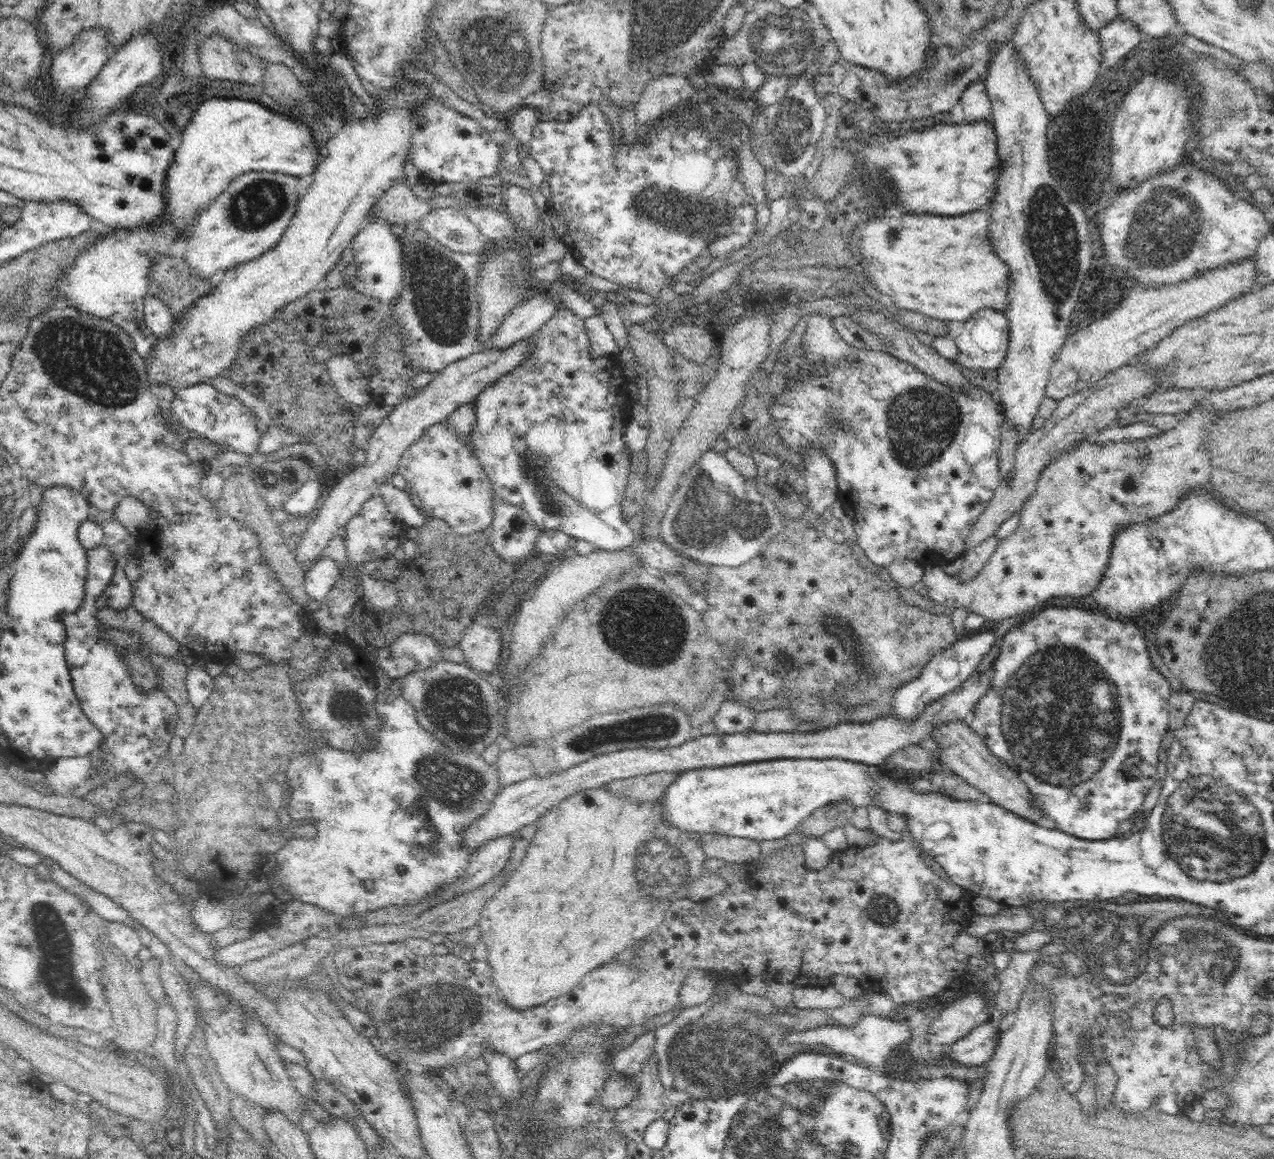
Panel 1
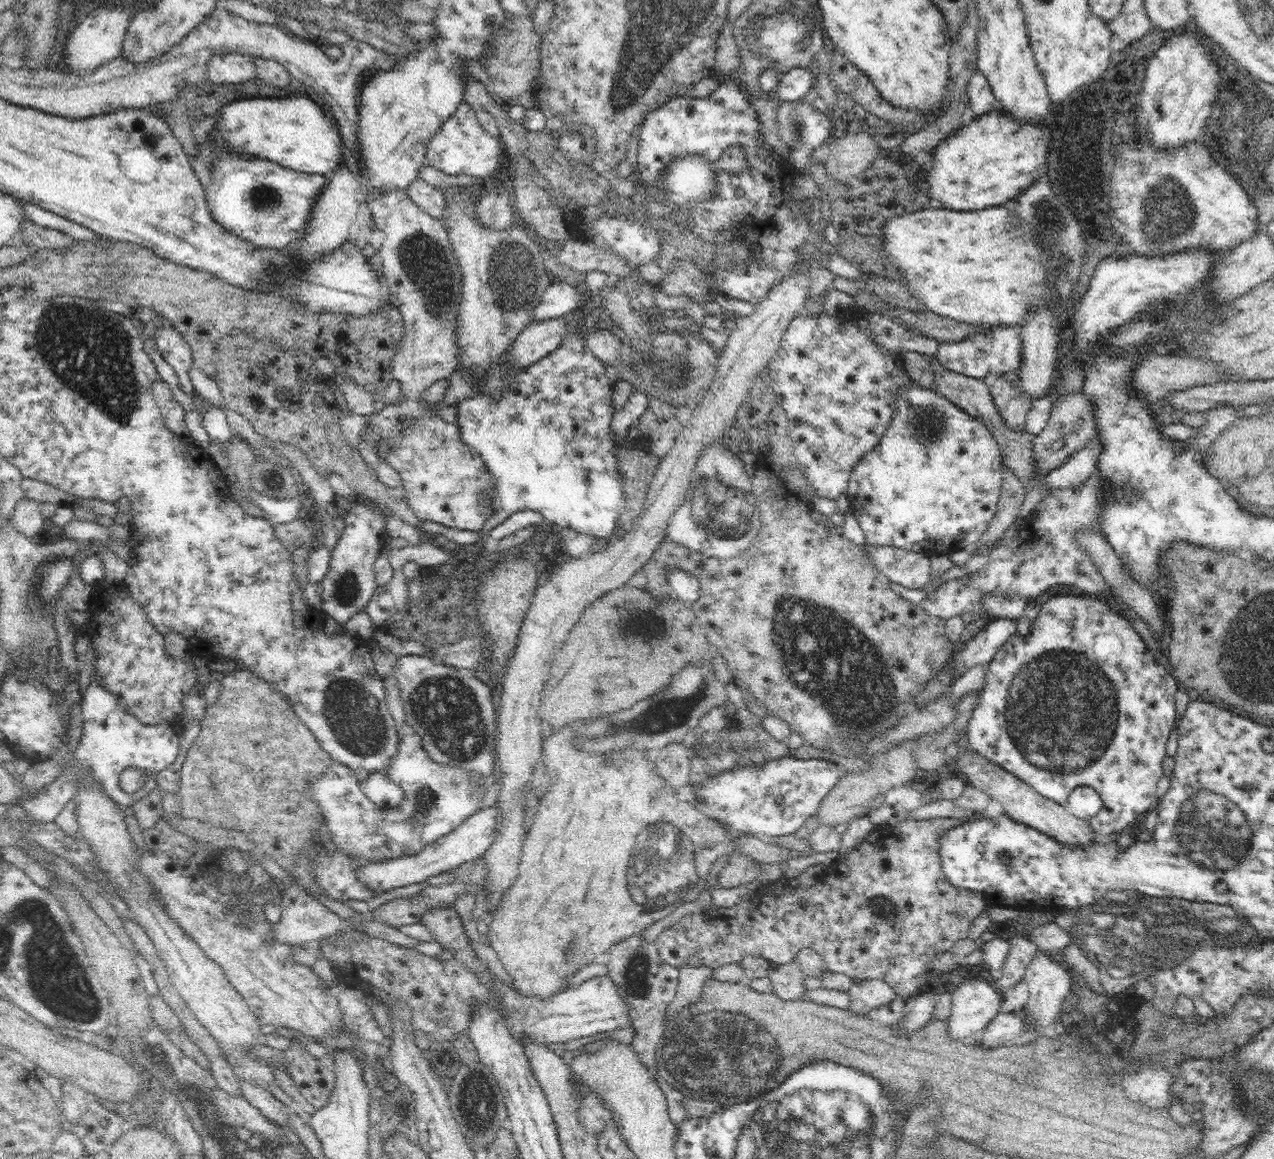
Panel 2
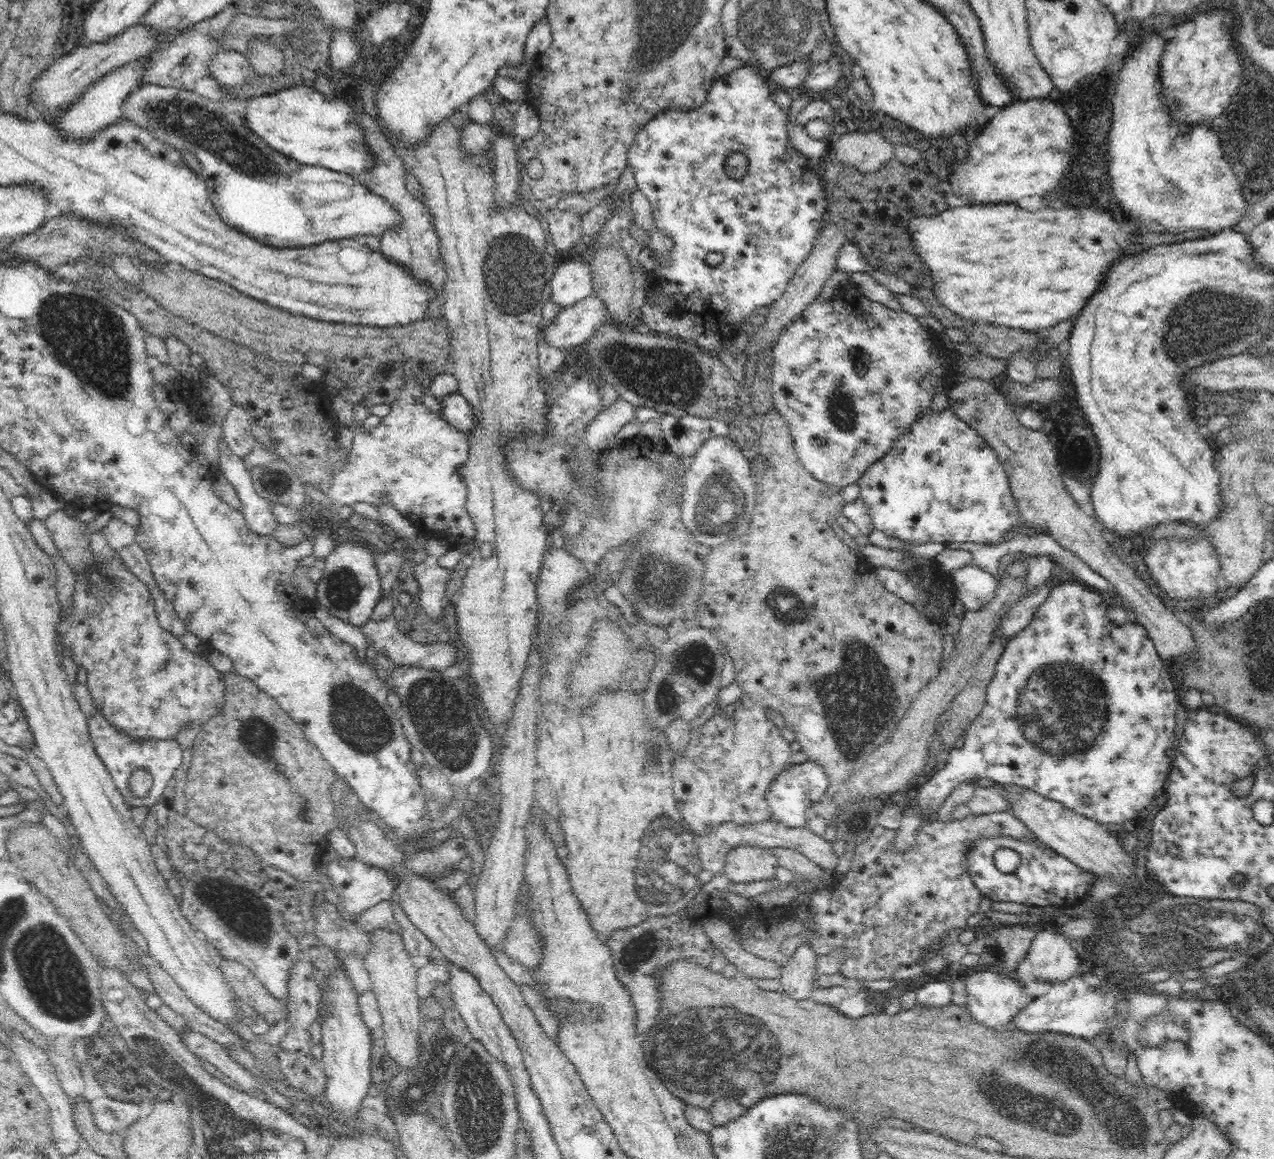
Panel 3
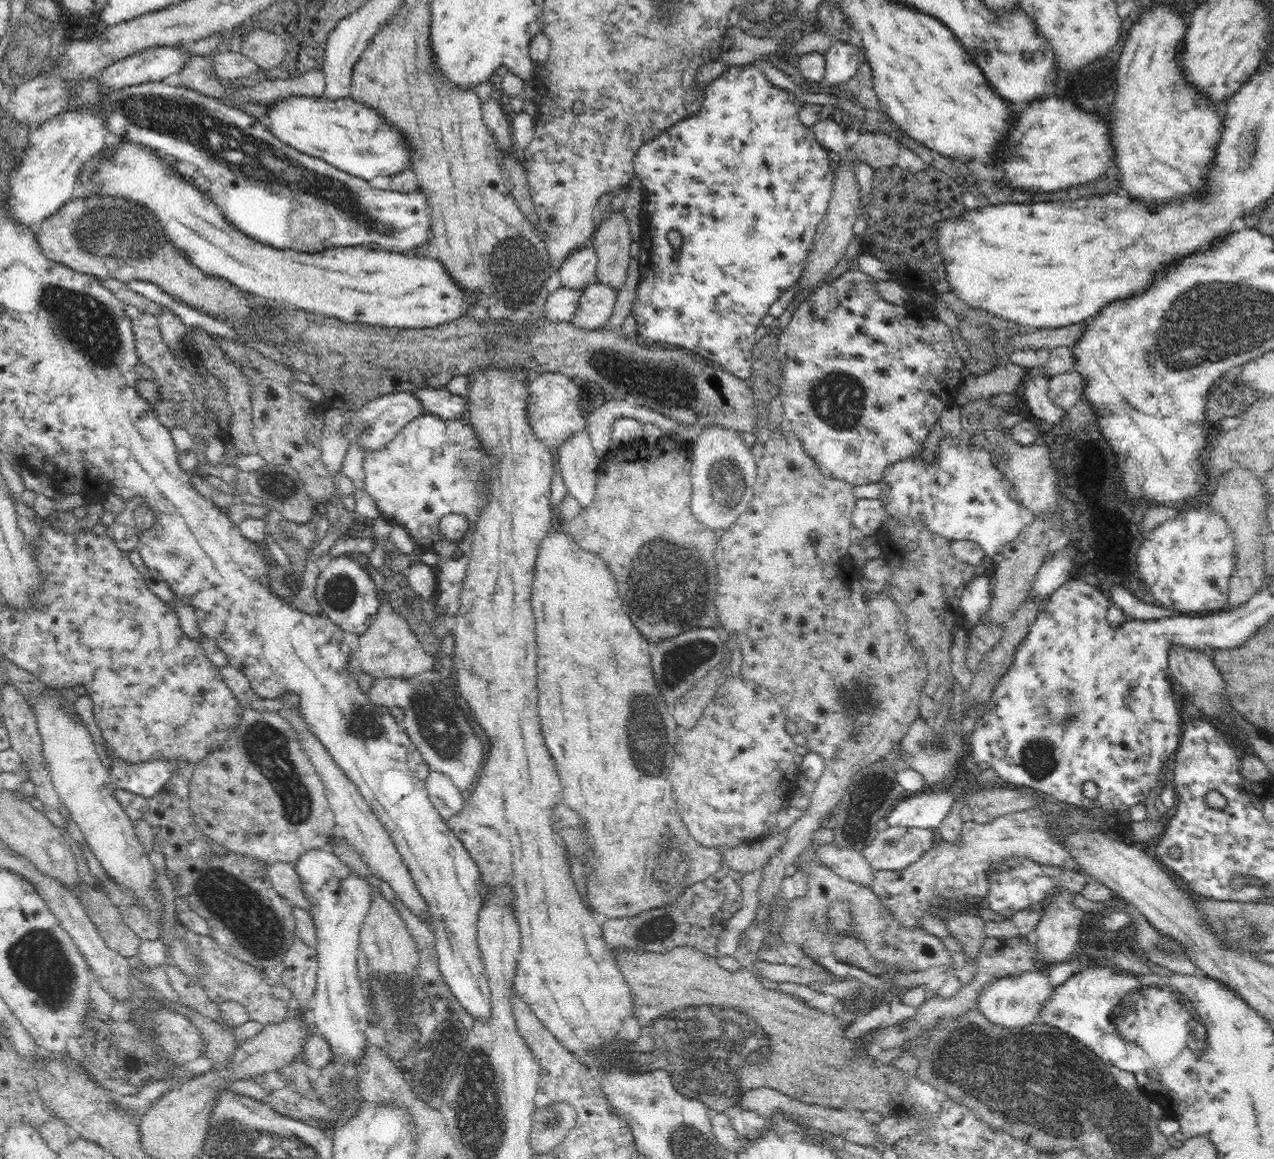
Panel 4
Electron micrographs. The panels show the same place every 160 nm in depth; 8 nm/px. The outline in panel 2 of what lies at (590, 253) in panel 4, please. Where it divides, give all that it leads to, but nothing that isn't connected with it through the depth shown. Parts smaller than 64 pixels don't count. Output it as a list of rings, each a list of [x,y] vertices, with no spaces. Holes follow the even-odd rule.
[[[557,276],[549,284],[539,303],[534,307],[531,320],[558,318],[562,314],[568,314],[568,312],[578,309],[581,303],[582,295]]]

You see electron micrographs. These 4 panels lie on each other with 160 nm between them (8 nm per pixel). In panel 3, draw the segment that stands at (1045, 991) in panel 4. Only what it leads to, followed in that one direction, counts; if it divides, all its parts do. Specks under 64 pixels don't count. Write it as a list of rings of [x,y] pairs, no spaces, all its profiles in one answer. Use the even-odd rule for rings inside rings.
[[[977,971],[965,978],[966,992],[968,992],[967,1008],[976,1022],[988,1027],[1010,1028],[1016,1014],[1028,1006],[1033,998],[1027,992],[1015,975],[996,973],[991,971]]]

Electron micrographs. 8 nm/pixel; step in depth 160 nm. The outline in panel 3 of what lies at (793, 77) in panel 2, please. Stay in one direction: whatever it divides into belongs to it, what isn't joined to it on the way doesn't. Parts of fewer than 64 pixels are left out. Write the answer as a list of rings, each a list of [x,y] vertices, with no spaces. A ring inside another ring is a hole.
[[[832,54],[831,58],[821,64],[813,64],[804,80],[801,89],[806,92],[822,92],[834,90],[839,80],[843,78],[843,67],[838,54]]]

